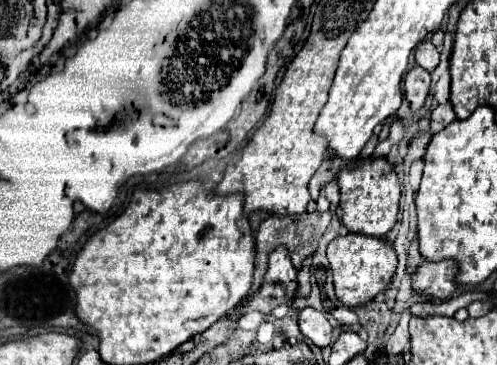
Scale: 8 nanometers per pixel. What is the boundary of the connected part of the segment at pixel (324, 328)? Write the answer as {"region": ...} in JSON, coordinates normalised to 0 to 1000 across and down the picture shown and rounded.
{"region":[[[612,844],[604,855],[604,910],[628,932],[628,942],[636,942],[640,953],[664,948],[668,942],[668,893],[656,877],[656,866],[632,844]]]}

